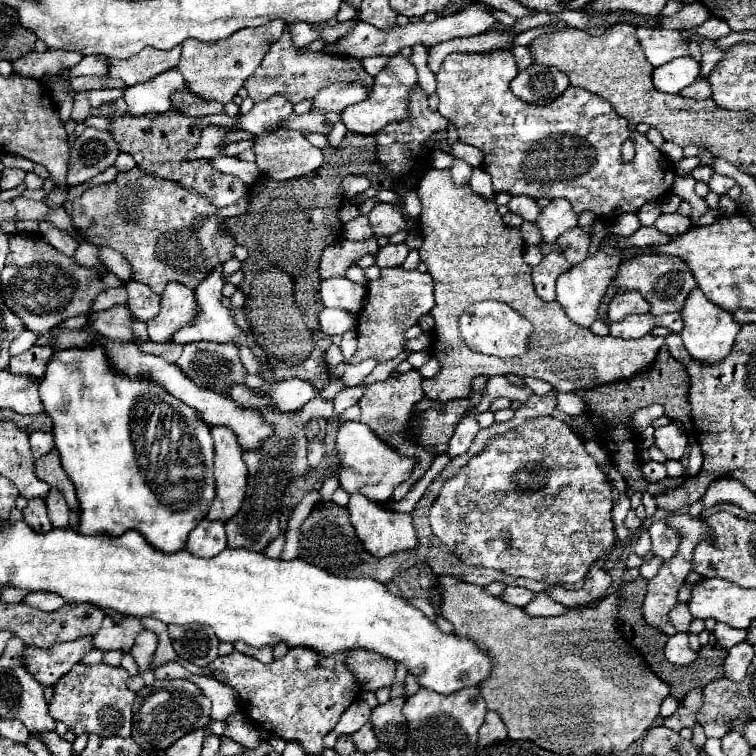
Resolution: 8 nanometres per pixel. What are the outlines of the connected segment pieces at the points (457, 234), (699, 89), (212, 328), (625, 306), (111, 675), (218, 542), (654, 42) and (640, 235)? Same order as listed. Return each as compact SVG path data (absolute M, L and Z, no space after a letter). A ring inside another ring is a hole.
M430 168L422 176L418 194L424 206L418 220L418 230L424 238L420 256L436 284L436 304L430 312L434 318L430 356L440 362L438 374L422 382L426 398L442 404L454 398L468 398L476 376L492 378L498 374L540 378L550 382L558 392L590 390L602 384L630 380L654 364L658 350L664 346L664 338L650 334L638 340L596 336L588 328L574 324L558 302L544 302L536 296L530 280L532 268L522 260L524 242L520 238L520 230L502 224L494 198L482 198L470 188L470 184L456 186L450 178L450 170L436 168ZM484 300L504 302L532 322L530 348L526 354L498 360L474 354L462 342L458 330L462 310Z
M698 78L698 82L694 82L686 90L682 90L682 96L694 98L694 100L706 100L706 98L710 98L710 94L712 94L710 84L704 78Z
M222 262L214 266L214 270L210 270L210 274L196 286L194 290L194 296L196 296L196 302L198 302L198 312L196 312L196 318L192 318L192 322L188 322L186 326L178 328L172 336L172 342L176 344L190 344L190 342L202 342L202 340L208 340L208 342L236 342L236 344L242 344L246 348L250 348L252 344L256 344L254 336L252 334L244 334L232 320L230 312L222 306L222 286L224 286L224 272L222 272Z
M626 292L622 296L616 296L608 304L608 318L610 322L620 322L630 314L648 314L650 306L638 292Z
M76 664L66 676L58 680L54 686L54 698L50 702L50 716L54 720L60 720L68 726L74 734L102 734L102 736L130 736L130 724L132 724L132 702L136 694L128 690L126 680L128 672L118 666L106 666L106 664L94 664L84 666Z
M202 520L198 526L190 532L186 550L190 554L196 554L200 558L212 558L226 550L226 534L224 534L224 524L222 522L210 522Z
M636 28L636 38L646 54L646 60L658 68L674 58L688 56L688 40L682 32L664 30L664 28Z
M642 226L638 232L634 232L630 237L624 238L610 233L606 238L612 240L618 248L624 249L628 247L662 246L662 244L668 244L674 236L664 236L654 226L648 226L648 228Z

